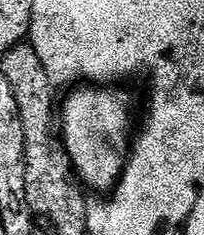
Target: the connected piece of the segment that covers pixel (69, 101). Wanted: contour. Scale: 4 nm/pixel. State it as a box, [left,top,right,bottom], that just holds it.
[62,86,134,194]

